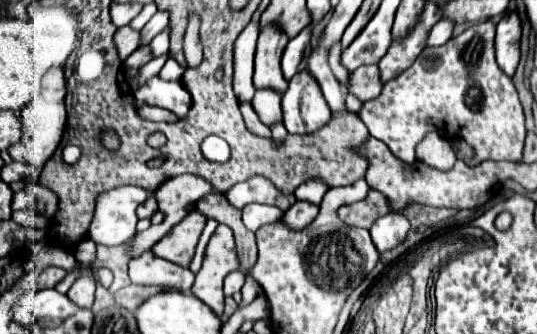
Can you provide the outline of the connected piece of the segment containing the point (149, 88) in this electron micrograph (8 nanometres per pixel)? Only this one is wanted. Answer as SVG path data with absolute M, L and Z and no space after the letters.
M155 76L135 92L133 106L157 106L171 110L177 118L185 118L191 106L191 94L181 82L167 82Z

